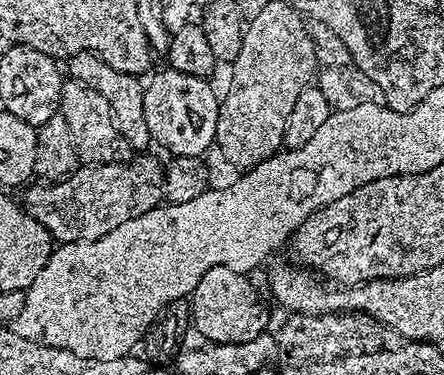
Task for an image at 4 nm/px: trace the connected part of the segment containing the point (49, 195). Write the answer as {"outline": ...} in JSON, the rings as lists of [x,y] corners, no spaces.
{"outline":[[[136,156],[126,162],[105,162],[103,164],[84,164],[66,178],[49,181],[44,186],[27,187],[28,203],[26,209],[46,232],[52,234],[57,243],[78,242],[85,238],[101,238],[106,232],[114,232],[118,224],[126,224],[134,216],[142,216],[165,201],[164,169],[156,158]]]}

